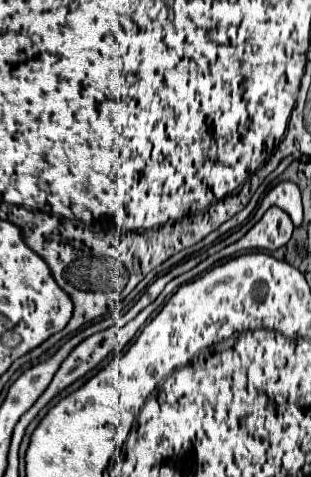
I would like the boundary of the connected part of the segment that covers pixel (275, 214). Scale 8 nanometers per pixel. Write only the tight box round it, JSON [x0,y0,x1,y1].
[198,206,294,274]

